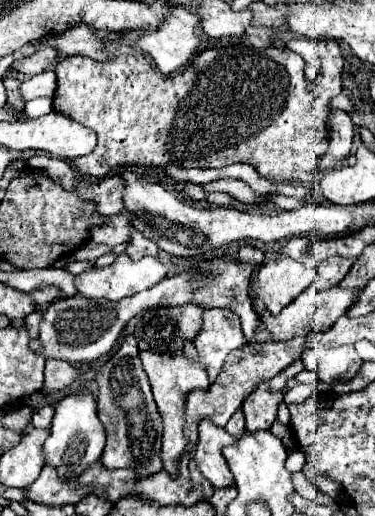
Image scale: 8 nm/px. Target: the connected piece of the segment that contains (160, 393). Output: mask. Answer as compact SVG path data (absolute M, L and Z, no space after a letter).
M188 342L188 346L184 346L184 354L176 354L176 358L172 358L172 354L140 354L140 360L142 360L142 368L146 370L146 374L150 378L152 394L154 394L154 400L158 404L158 412L160 412L162 424L164 424L164 432L162 432L164 470L172 478L176 478L180 456L184 456L186 446L188 446L188 438L184 436L184 412L186 412L184 402L192 390L206 392L210 388L208 374L202 368L200 360L198 360L198 352L192 342Z

